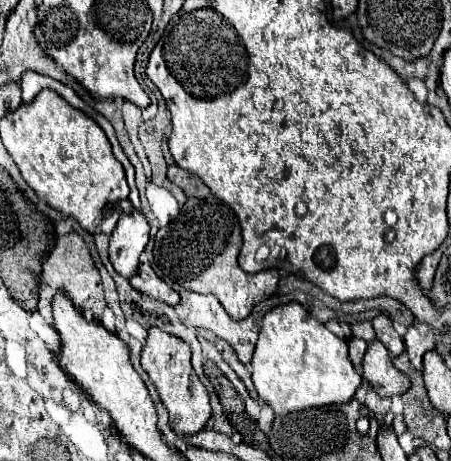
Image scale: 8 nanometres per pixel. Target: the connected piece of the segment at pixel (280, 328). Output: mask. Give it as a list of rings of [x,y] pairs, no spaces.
[[[296,302],[278,306],[264,316],[252,356],[252,380],[258,396],[272,406],[276,414],[350,402],[362,384],[362,376],[348,358],[346,340],[326,330],[324,324]]]

